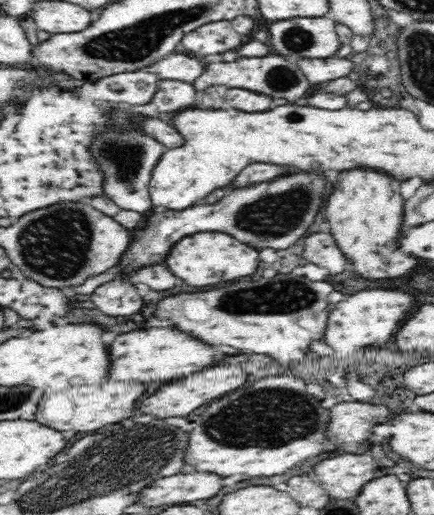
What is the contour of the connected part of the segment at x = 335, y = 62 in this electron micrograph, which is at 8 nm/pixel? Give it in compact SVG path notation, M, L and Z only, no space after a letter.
M332 56L324 59L300 57L296 64L303 70L308 81L314 85L320 85L320 83L326 83L339 77L346 77L352 71L352 62L348 57Z

